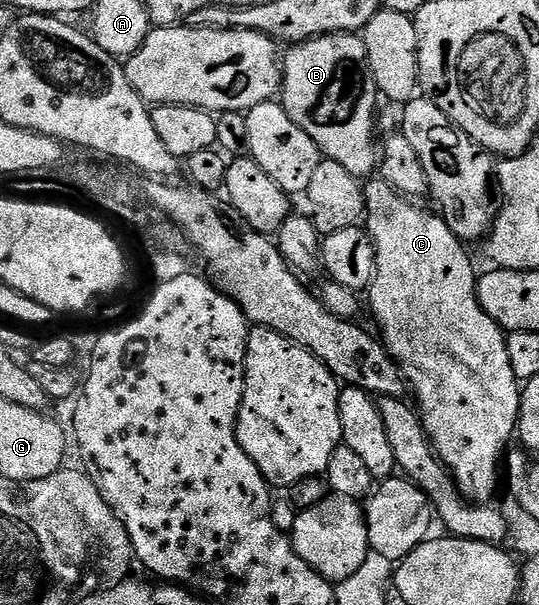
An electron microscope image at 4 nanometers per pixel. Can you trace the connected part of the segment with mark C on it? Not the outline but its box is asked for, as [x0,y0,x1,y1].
[363,177,521,505]

